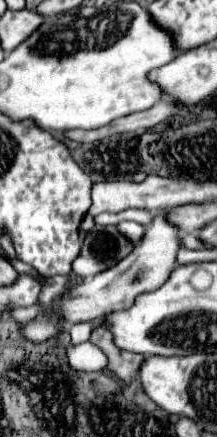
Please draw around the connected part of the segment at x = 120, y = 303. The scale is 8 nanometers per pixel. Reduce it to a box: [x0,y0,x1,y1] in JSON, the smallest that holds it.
[54,212,180,326]

